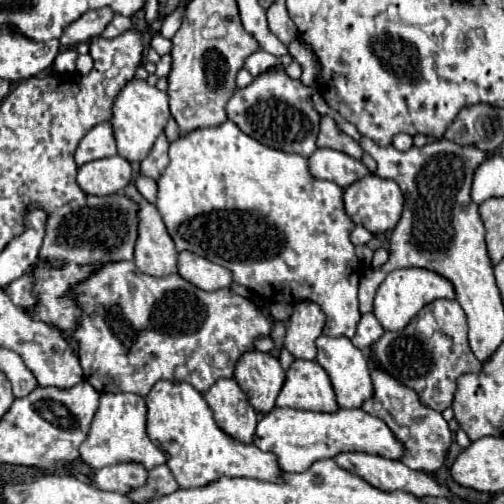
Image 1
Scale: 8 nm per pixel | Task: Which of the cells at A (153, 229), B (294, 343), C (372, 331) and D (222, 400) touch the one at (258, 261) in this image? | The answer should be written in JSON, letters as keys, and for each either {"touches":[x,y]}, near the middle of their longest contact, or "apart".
{"A":{"touches":[166,228]},"B":{"touches":[320,309]},"C":{"touches":[356,327]},"D":"apart"}

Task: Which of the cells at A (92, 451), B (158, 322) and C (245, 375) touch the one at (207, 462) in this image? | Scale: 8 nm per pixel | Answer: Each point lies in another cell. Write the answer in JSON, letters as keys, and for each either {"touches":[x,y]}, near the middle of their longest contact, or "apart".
{"A":{"touches":[148,436]},"B":{"touches":[175,380]},"C":"apart"}

